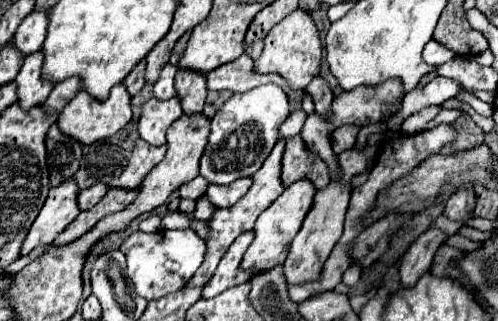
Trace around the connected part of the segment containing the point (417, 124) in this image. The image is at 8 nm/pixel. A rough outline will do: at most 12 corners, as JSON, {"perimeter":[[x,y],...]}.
{"perimeter":[[431,105],[412,114],[402,124],[402,133],[421,131],[441,110]]}

